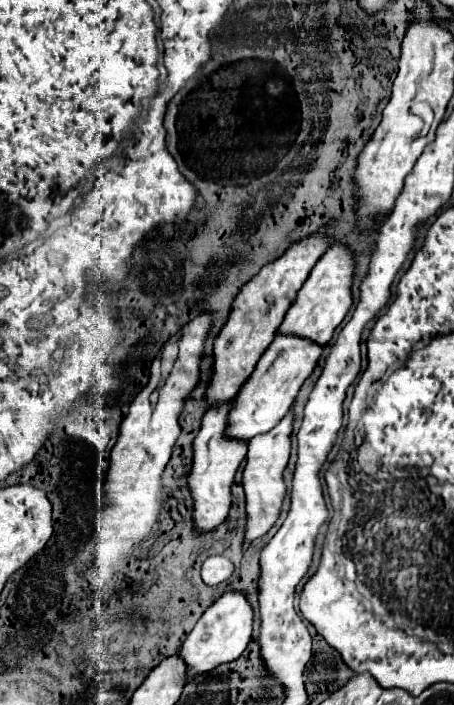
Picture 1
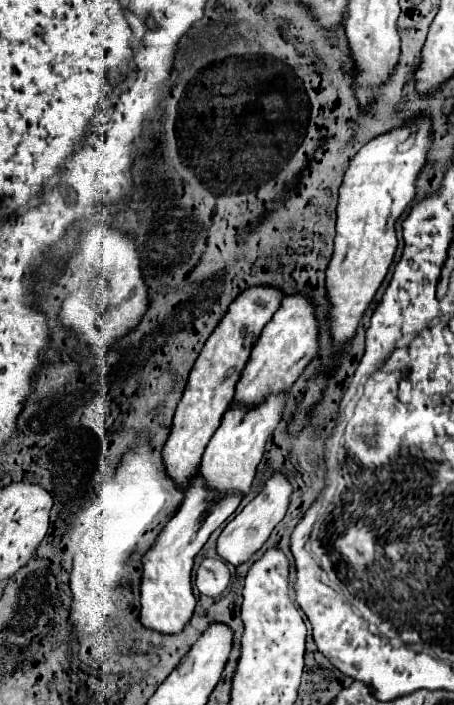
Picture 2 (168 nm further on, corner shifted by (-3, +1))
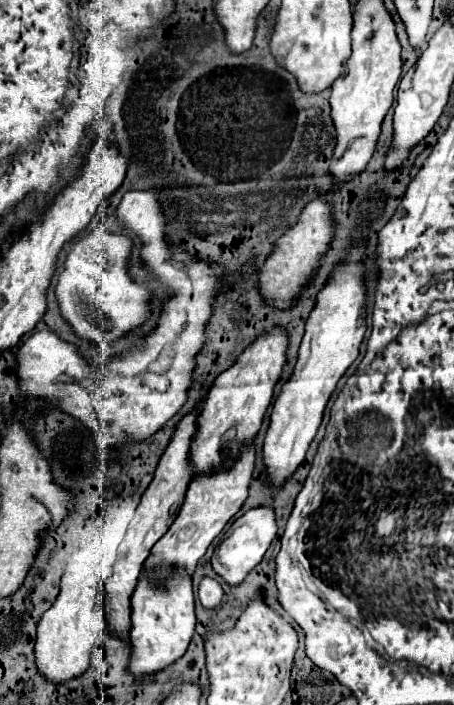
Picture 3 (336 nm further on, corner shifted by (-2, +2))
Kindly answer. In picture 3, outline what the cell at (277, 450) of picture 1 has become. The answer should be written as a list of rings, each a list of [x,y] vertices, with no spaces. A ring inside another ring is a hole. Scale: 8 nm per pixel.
[[[256,507],[250,509],[248,513],[244,513],[240,519],[236,519],[228,531],[226,531],[226,539],[218,545],[216,549],[216,561],[212,561],[214,571],[230,585],[236,587],[240,585],[248,573],[262,561],[264,553],[268,551],[270,543],[278,537],[278,525],[274,519],[274,509],[270,507]]]

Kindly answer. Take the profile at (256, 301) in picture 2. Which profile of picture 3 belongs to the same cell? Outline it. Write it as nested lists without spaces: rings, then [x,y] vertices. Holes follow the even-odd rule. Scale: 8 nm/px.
[[[202,403],[196,407],[194,413],[184,415],[182,421],[178,423],[178,429],[174,433],[174,437],[170,439],[158,467],[156,467],[156,475],[154,481],[150,483],[150,487],[144,491],[142,501],[136,509],[136,515],[128,527],[126,539],[120,545],[120,553],[118,553],[118,561],[112,567],[112,577],[106,581],[106,633],[116,635],[122,641],[130,641],[128,633],[130,633],[130,599],[134,593],[134,587],[138,585],[144,561],[150,555],[150,549],[154,547],[154,543],[170,529],[170,523],[174,521],[174,515],[178,515],[178,507],[182,507],[182,499],[186,495],[186,487],[190,485],[190,477],[192,477],[192,469],[188,463],[188,449],[196,431],[196,419],[198,419],[198,411],[202,409]]]

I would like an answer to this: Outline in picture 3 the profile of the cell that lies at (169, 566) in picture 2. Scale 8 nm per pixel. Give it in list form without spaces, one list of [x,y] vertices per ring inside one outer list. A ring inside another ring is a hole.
[[[174,569],[164,585],[152,587],[148,581],[148,571],[142,571],[140,583],[132,595],[132,655],[128,661],[128,673],[132,673],[138,681],[148,675],[156,675],[158,671],[174,665],[188,649],[190,639],[196,627],[194,613],[194,591],[190,577],[182,569]]]

